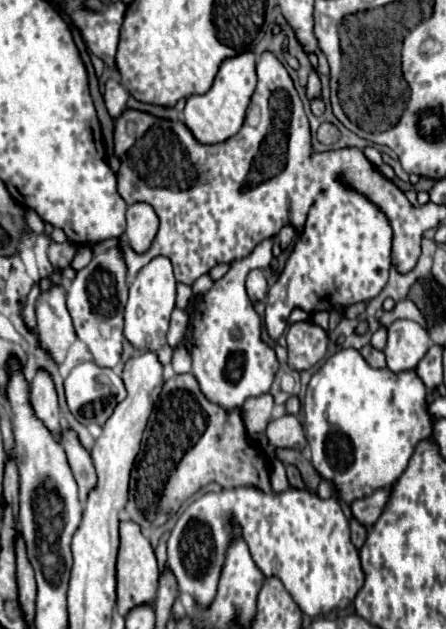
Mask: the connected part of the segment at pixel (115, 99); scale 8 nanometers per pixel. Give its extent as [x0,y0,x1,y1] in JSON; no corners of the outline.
[104,79,128,117]

